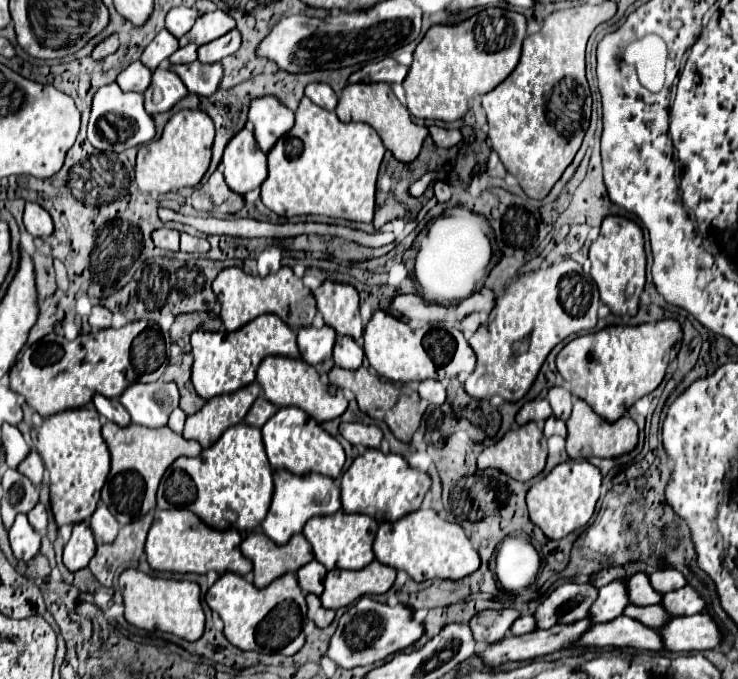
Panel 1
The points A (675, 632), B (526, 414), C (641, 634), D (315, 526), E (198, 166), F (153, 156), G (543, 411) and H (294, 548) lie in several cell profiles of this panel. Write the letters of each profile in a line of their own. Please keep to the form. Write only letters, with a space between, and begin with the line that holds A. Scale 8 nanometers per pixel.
A
B G
C
D
E F
H

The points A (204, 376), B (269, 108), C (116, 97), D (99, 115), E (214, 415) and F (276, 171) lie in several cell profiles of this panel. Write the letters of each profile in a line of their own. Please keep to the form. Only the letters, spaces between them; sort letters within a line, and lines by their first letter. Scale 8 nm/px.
A
B
C D
E
F

